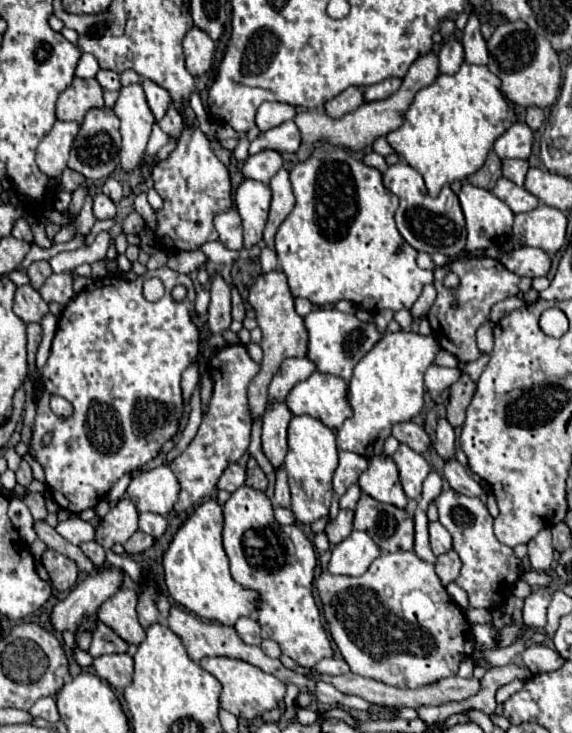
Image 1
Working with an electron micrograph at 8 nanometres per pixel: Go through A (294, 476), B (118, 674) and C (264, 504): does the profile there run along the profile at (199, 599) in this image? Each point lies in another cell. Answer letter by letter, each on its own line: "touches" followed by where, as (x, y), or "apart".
A: apart
B: apart
C: touches (229, 563)

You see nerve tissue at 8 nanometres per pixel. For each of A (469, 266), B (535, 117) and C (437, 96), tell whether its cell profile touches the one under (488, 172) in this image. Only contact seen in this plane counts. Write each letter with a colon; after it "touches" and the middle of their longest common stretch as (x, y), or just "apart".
A: apart
B: apart
C: touches (480, 167)

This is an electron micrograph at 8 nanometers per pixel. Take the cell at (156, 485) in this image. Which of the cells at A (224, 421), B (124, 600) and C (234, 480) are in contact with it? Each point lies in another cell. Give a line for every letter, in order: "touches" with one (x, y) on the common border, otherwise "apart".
A: touches (178, 484)
B: apart
C: apart

